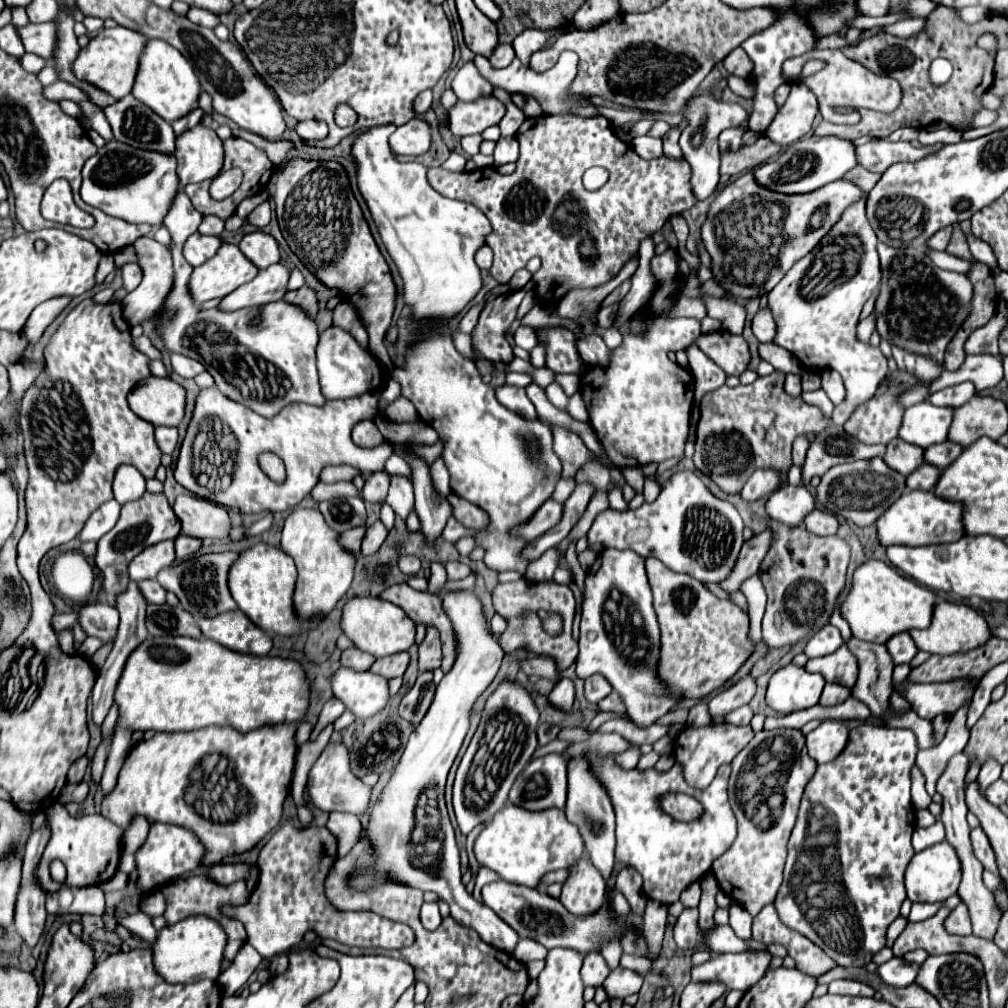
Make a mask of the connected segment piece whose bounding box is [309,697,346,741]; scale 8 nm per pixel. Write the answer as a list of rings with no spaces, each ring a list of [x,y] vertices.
[[[332,697],[326,704],[323,706],[323,709],[320,713],[317,724],[314,726],[314,729],[310,735],[310,741],[313,741],[317,738],[318,734],[330,723],[340,717],[343,712],[346,710],[346,707],[340,700],[335,697]]]

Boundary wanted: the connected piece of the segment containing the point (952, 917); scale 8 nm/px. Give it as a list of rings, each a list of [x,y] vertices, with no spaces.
[[[958,904],[946,918],[944,922],[946,932],[950,934],[972,934],[972,924],[968,918],[968,910],[964,904]]]

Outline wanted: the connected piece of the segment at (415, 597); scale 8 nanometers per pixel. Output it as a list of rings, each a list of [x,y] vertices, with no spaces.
[[[406,582],[386,588],[380,594],[380,598],[400,606],[404,612],[408,612],[408,616],[414,622],[424,622],[426,626],[432,624],[440,630],[442,652],[444,652],[440,668],[442,668],[442,672],[450,672],[452,664],[456,662],[456,632],[442,608],[442,598],[432,596],[430,592],[416,592]]]

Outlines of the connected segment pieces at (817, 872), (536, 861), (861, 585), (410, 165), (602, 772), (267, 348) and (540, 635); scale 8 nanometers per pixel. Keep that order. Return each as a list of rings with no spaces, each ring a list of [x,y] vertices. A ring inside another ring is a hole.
[[[860,724],[858,728],[850,730],[850,740],[848,740],[848,746],[844,748],[844,752],[832,762],[820,764],[814,778],[806,786],[802,804],[800,804],[800,812],[796,818],[796,826],[794,826],[790,842],[788,842],[788,860],[786,860],[786,868],[784,868],[784,882],[780,886],[780,892],[776,896],[774,906],[778,910],[780,920],[786,926],[790,926],[796,932],[804,934],[806,938],[810,938],[832,960],[838,960],[840,966],[866,966],[872,962],[872,956],[886,946],[886,930],[900,914],[900,906],[906,898],[904,872],[914,856],[914,848],[910,844],[910,838],[914,832],[914,808],[910,802],[910,770],[916,764],[916,752],[918,752],[918,748],[916,748],[914,732],[908,732],[906,728],[886,728],[886,726],[876,726],[876,724]]]
[[[508,804],[480,832],[474,854],[480,866],[496,870],[502,880],[536,888],[546,872],[568,868],[580,858],[584,854],[584,842],[576,824],[564,816],[564,810],[548,808],[544,812],[524,812],[524,808]]]
[[[866,560],[852,578],[852,590],[842,602],[842,616],[848,620],[852,634],[866,642],[886,644],[892,636],[912,628],[928,628],[938,596],[926,586],[898,574],[896,568],[880,560]]]
[[[394,124],[384,128],[370,128],[356,138],[352,156],[358,164],[358,188],[372,212],[378,232],[396,262],[404,280],[404,302],[412,306],[418,318],[452,318],[456,316],[482,288],[480,268],[474,262],[474,252],[484,244],[484,236],[492,232],[488,218],[472,204],[444,198],[426,180],[426,166],[416,162],[400,162],[392,156],[388,138],[396,130]]]
[[[582,752],[582,758],[592,764],[596,776],[608,790],[616,812],[616,860],[622,866],[636,868],[644,878],[644,894],[650,900],[660,904],[674,904],[680,900],[680,894],[694,882],[698,882],[712,866],[712,862],[732,846],[736,838],[736,818],[728,804],[726,788],[730,776],[730,764],[718,768],[716,778],[706,790],[696,790],[686,784],[684,770],[680,764],[674,764],[668,772],[656,768],[648,770],[624,770],[616,764],[616,754],[600,756],[596,752]],[[682,792],[696,798],[702,804],[702,814],[696,820],[680,822],[666,814],[660,806],[664,794]]]
[[[178,192],[164,226],[172,236],[174,256],[174,284],[168,292],[160,312],[156,314],[156,330],[168,352],[190,356],[206,366],[214,376],[216,386],[230,400],[236,400],[260,416],[272,418],[290,402],[306,402],[322,406],[326,402],[320,392],[316,368],[318,326],[300,306],[278,300],[260,308],[244,308],[236,312],[200,310],[188,288],[192,266],[182,256],[182,246],[190,234],[200,226],[202,214],[194,210],[188,196]],[[252,378],[252,380],[248,380]]]
[[[524,578],[508,584],[498,584],[492,592],[494,608],[498,614],[502,614],[508,620],[508,628],[500,638],[500,646],[506,654],[512,654],[516,650],[526,650],[532,654],[550,654],[556,658],[556,664],[560,670],[566,670],[578,656],[578,644],[572,640],[572,622],[576,614],[576,600],[570,586],[562,586],[556,582],[528,582]],[[536,610],[556,612],[562,616],[562,632],[556,636],[550,636],[544,632],[542,620],[536,616]]]

